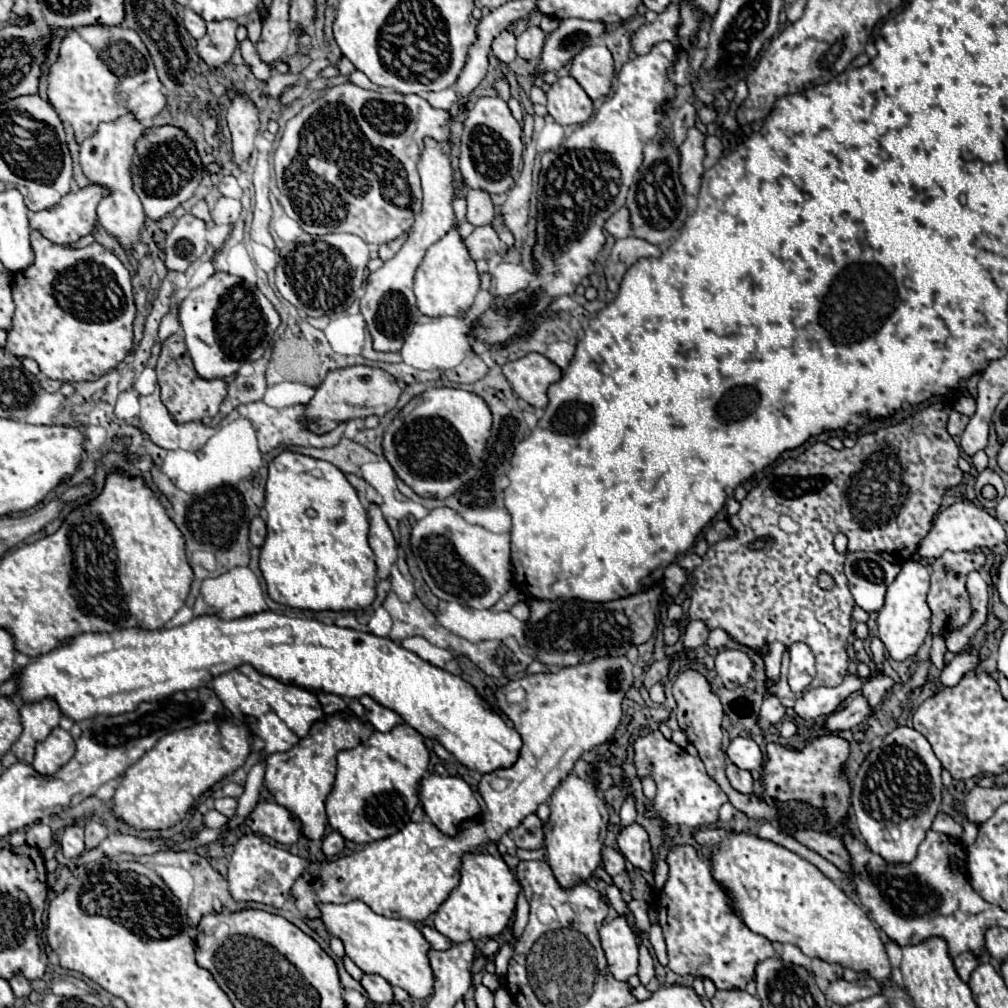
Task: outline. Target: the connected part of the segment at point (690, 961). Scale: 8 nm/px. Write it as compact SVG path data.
M673 847L667 865L669 879L657 897L657 911L667 943L669 969L679 975L707 977L717 989L745 989L755 979L757 963L775 955L771 941L747 929L733 913L725 891L713 881L709 859L703 859L695 847Z

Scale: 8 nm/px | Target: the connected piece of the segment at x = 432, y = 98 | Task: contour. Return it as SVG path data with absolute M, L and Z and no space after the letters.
M453 87L445 89L445 91L437 91L437 93L429 93L427 95L427 101L433 105L433 107L439 107L439 109L453 109L455 101L457 101L457 93Z

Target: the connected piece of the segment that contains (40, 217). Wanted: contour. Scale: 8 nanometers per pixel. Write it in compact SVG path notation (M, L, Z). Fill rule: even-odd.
M89 183L85 187L77 187L73 191L69 191L61 203L57 203L55 207L51 209L43 209L43 211L37 211L37 213L31 213L29 211L29 223L35 231L39 231L45 239L49 239L51 243L57 243L57 245L71 245L75 241L79 241L81 237L85 235L91 235L95 233L95 225L99 223L99 217L97 217L97 205L99 201L109 195L109 189L107 187L101 187L97 183Z

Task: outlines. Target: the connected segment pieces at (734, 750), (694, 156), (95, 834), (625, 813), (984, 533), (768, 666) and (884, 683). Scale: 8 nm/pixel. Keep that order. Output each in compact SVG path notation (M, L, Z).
M743 737L733 739L727 747L727 757L739 769L747 769L747 771L761 769L761 765L763 765L763 753L753 739L743 739Z
M691 127L687 133L687 139L679 147L681 151L681 183L689 195L697 195L701 187L701 177L705 173L703 159L705 159L705 135L697 129Z
M91 819L85 827L85 849L97 847L105 837L107 837L107 829L101 823L97 823L95 819Z
M627 797L627 801L625 801L625 803L623 803L623 807L621 807L621 813L619 813L619 817L621 817L621 827L627 827L629 823L633 823L633 821L635 821L635 817L637 817L637 811L635 811L633 797Z
M959 501L937 515L931 525L931 531L919 543L919 555L923 559L937 559L943 555L943 551L975 551L981 547L993 549L995 545L1003 543L1005 537L1003 525L995 517L991 517L983 507L975 507L969 501Z
M781 643L769 645L769 651L765 653L765 671L767 671L769 679L779 677L779 665L781 665L781 653L783 651L785 651L785 647Z
M883 675L883 677L873 677L871 681L863 683L863 689L861 689L861 695L865 695L869 707L877 707L879 701L883 699L883 695L887 693L894 685L894 681Z

